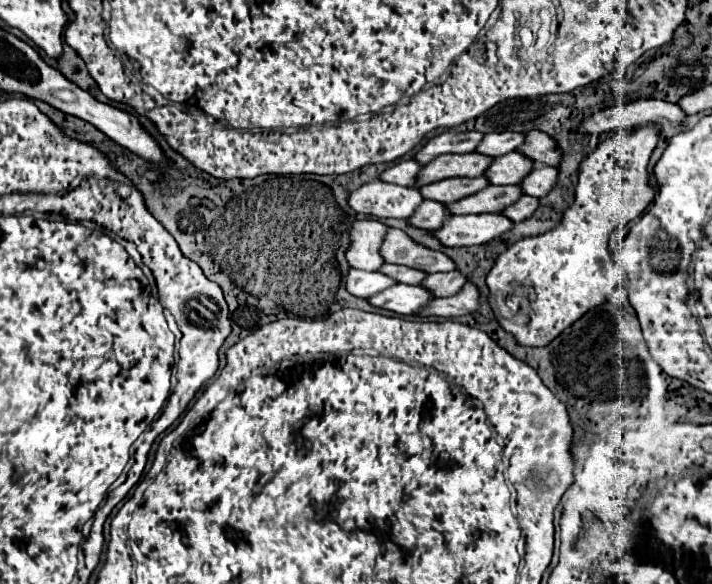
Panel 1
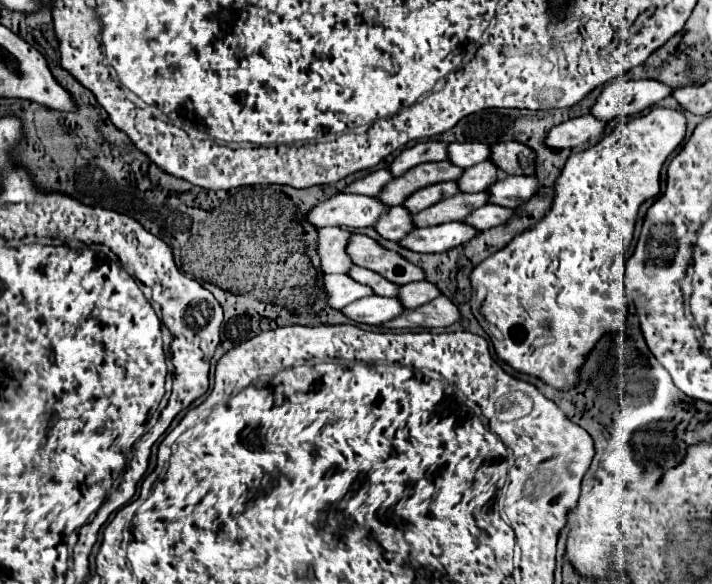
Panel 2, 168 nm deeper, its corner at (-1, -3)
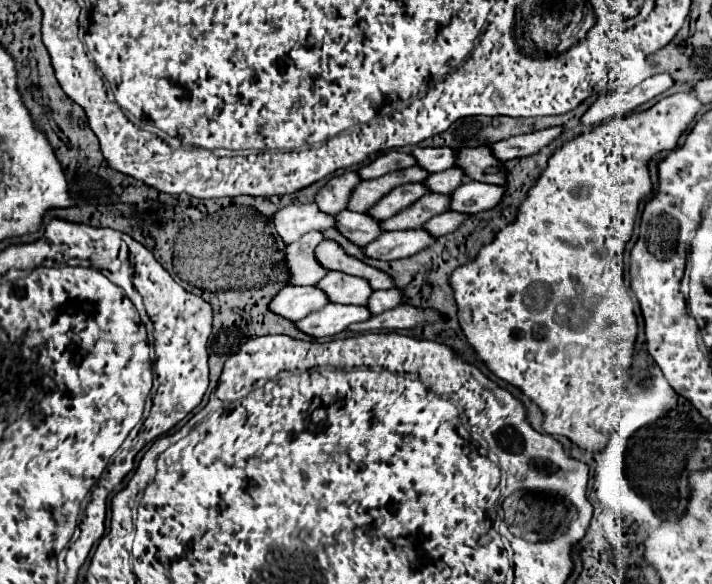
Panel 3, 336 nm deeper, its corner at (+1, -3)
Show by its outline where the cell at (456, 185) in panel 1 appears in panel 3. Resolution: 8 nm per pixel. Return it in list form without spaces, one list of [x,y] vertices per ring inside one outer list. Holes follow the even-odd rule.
[[[420,184],[396,186],[392,192],[382,196],[378,200],[378,204],[374,204],[370,210],[366,210],[366,214],[374,220],[386,220],[386,218],[398,214],[402,208],[406,208],[406,204],[412,204],[414,200],[418,200],[418,196],[424,196],[424,194],[426,194],[426,190]]]

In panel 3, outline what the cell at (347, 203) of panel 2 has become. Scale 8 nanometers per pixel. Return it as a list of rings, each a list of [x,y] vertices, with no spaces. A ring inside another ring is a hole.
[[[290,204],[272,214],[272,224],[276,228],[278,238],[284,244],[296,242],[302,234],[310,230],[324,230],[334,226],[334,218],[330,214],[318,212],[316,204]]]

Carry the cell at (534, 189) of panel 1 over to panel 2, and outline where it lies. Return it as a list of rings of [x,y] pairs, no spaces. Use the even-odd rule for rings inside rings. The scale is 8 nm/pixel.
[[[506,176],[492,184],[488,194],[492,196],[494,204],[506,208],[518,208],[520,204],[528,202],[540,188],[540,180],[536,176]]]

